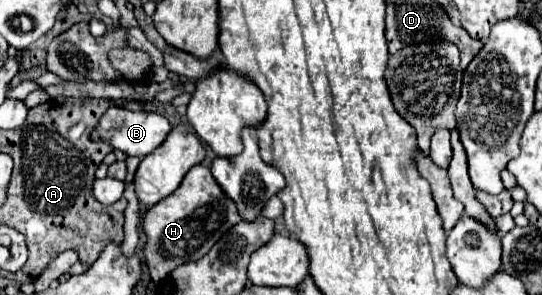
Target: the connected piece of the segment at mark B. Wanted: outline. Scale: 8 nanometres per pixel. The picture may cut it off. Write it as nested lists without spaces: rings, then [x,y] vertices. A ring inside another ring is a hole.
[[[110,107],[100,123],[96,125],[92,139],[98,141],[108,141],[114,149],[122,151],[124,155],[132,155],[132,157],[146,157],[148,153],[152,153],[170,133],[172,125],[168,123],[166,117],[162,117],[160,113],[146,113],[146,111],[130,111],[130,109],[120,109],[120,107]]]

